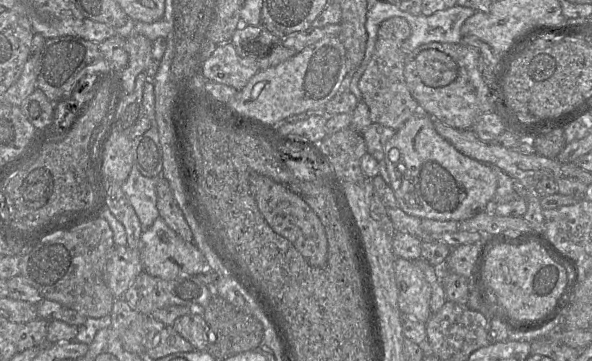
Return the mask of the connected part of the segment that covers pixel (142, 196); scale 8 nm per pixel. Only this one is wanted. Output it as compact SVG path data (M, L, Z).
M133 165L121 189L133 207L142 226L142 233L159 217L156 195L157 177L145 177Z

